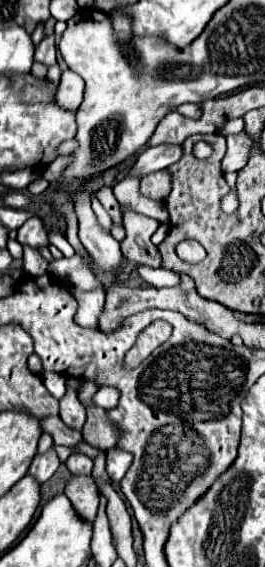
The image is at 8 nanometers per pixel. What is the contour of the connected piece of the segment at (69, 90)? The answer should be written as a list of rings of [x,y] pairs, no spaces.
[[[64,71],[54,101],[60,109],[76,111],[82,103],[82,93],[84,93],[84,81],[80,81],[80,77],[76,77],[76,73]]]

